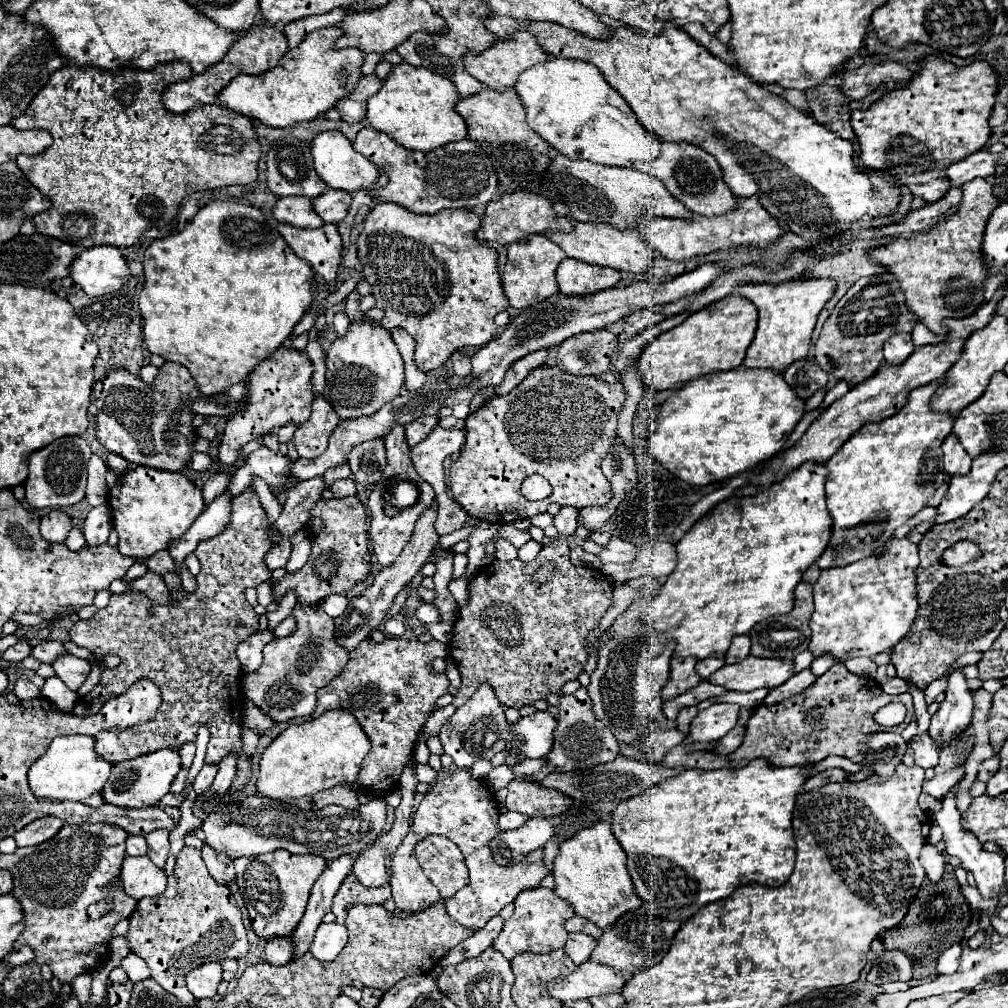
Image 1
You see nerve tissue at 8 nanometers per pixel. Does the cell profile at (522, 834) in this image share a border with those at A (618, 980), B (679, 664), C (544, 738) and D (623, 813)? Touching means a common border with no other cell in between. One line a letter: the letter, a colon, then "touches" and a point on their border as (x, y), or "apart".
A: apart
B: apart
C: apart
D: apart

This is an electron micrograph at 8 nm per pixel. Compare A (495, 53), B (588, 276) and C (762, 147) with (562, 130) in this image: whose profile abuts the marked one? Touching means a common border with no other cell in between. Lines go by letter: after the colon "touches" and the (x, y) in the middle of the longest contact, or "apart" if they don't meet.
A: touches (528, 68)
B: apart
C: touches (614, 89)

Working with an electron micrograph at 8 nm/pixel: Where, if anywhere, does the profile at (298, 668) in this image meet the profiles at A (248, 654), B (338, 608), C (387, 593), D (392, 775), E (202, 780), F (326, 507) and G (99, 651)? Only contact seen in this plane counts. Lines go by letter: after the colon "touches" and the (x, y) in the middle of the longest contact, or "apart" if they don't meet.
A: touches (262, 657)
B: touches (325, 611)
C: touches (335, 637)
D: touches (329, 683)
E: apart
F: touches (308, 604)
G: touches (242, 689)

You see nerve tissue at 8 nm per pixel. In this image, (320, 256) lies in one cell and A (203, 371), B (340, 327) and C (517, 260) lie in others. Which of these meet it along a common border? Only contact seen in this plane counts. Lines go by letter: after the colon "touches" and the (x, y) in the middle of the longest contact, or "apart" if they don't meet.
A: touches (293, 250)
B: apart
C: apart

